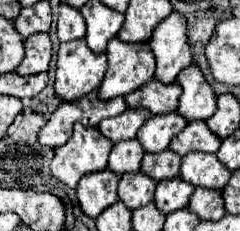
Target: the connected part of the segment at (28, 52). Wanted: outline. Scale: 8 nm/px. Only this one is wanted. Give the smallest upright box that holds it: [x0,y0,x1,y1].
[17,32,53,76]

